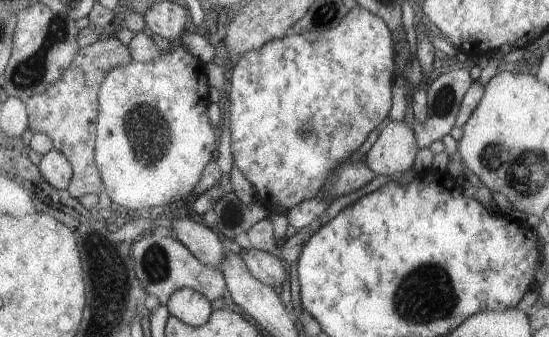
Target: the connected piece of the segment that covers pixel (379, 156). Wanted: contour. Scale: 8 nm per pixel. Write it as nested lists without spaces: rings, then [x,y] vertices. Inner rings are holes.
[[[389,121],[366,152],[365,164],[374,175],[405,173],[417,153],[417,139],[411,129],[400,121]]]

